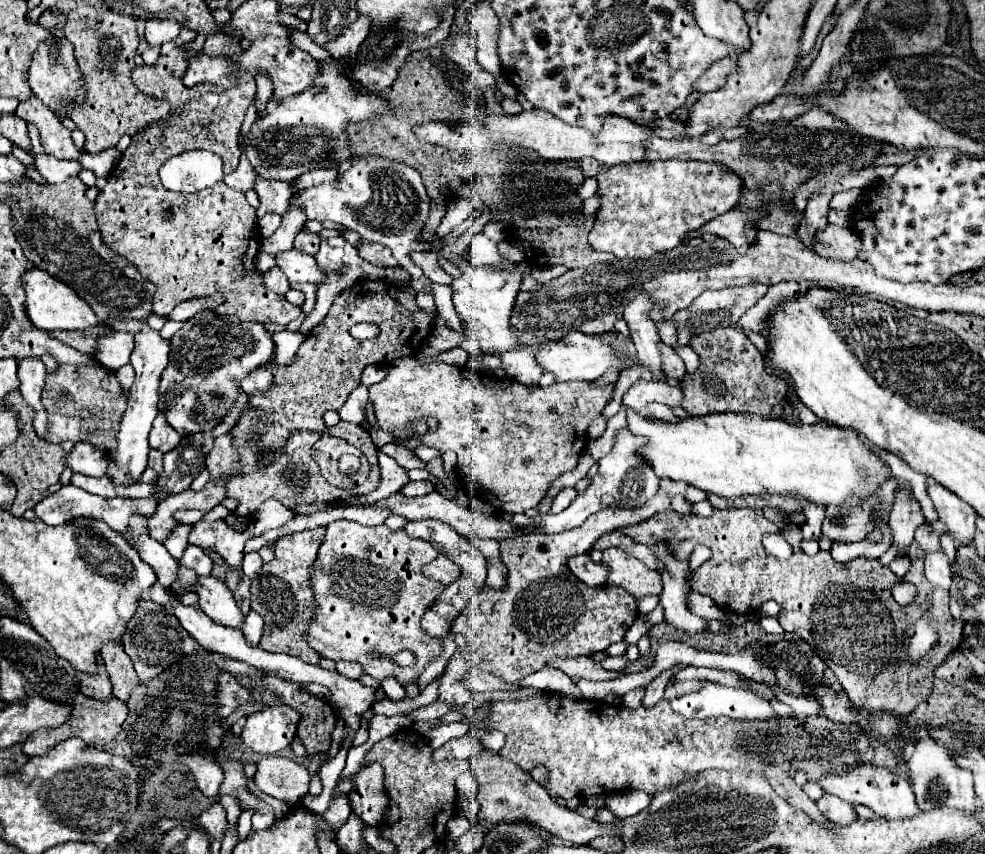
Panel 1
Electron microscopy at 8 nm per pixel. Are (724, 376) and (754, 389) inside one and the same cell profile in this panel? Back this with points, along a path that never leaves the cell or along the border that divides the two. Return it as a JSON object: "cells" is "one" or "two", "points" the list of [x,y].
{"cells":"one","points":[[740,381]]}

